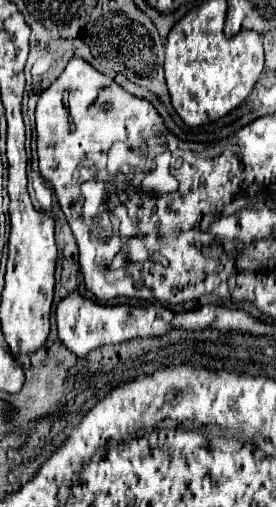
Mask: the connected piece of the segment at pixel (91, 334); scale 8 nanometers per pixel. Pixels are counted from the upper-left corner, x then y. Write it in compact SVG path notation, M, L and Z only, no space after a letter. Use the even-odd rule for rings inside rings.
M72 290L66 298L58 302L56 308L56 322L58 322L58 336L62 344L74 352L76 356L84 358L90 350L100 348L104 344L122 344L132 338L150 338L150 336L162 336L170 328L186 328L196 330L200 323L210 326L216 322L210 318L214 312L214 306L202 306L199 309L188 312L172 312L168 306L152 304L152 306L110 306L98 300L84 298L78 290ZM199 319L199 320L198 320ZM207 319L207 320L206 320ZM199 321L199 322L198 322Z

